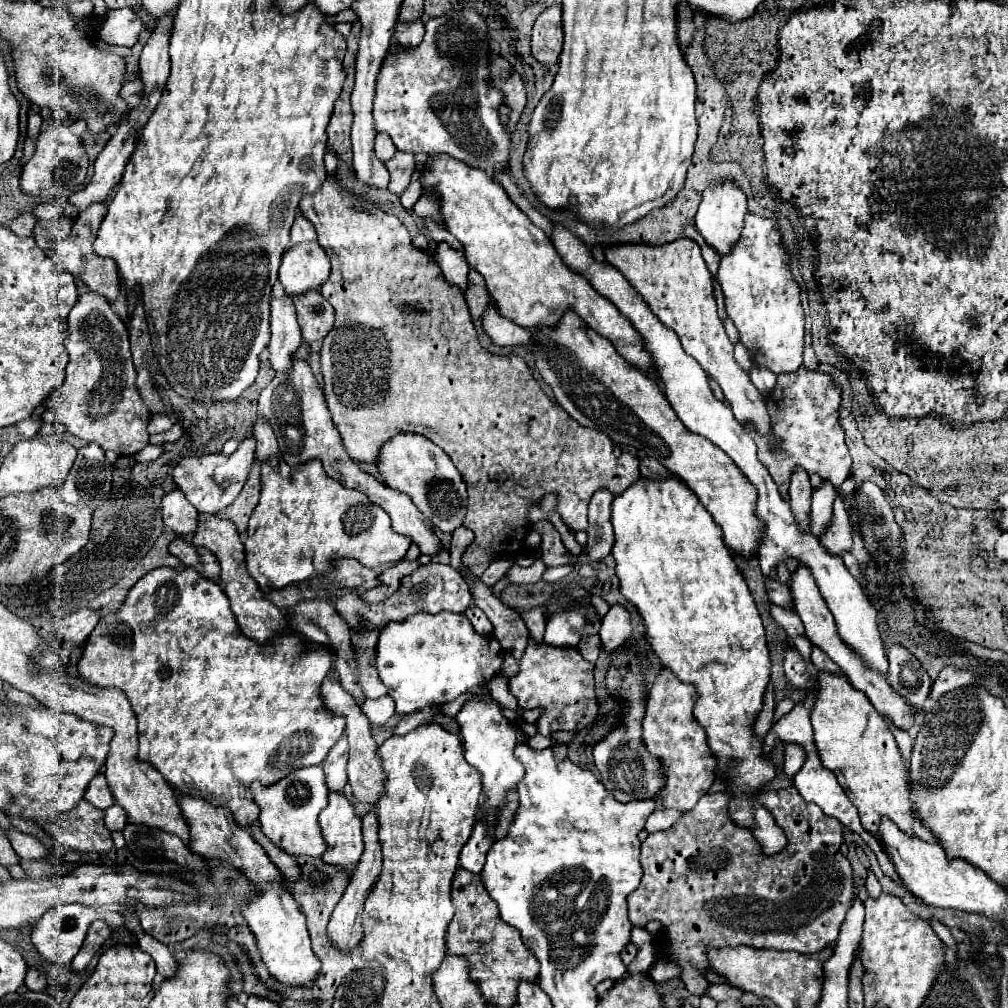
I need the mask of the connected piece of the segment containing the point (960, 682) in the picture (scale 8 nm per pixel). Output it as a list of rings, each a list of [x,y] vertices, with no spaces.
[[[945,666],[939,674],[939,678],[935,680],[933,684],[933,690],[931,690],[931,698],[937,700],[941,698],[943,694],[947,694],[949,690],[955,690],[959,686],[967,686],[967,684],[973,684],[975,676],[971,676],[971,672],[967,670],[957,670],[955,666]]]

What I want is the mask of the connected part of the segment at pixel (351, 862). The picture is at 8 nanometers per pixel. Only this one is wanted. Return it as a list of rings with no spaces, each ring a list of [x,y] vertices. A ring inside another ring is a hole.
[[[341,792],[329,794],[329,806],[319,814],[319,826],[329,844],[327,852],[321,856],[323,862],[353,872],[363,854],[361,820],[351,812],[351,804]]]

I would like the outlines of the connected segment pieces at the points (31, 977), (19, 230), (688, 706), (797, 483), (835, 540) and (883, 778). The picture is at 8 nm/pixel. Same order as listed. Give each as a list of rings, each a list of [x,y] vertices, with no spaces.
[[[29,968],[29,970],[27,970],[27,978],[25,978],[25,986],[27,986],[29,990],[33,990],[33,992],[43,992],[43,990],[47,988],[47,980],[45,980],[43,974],[39,974],[37,970]]]
[[[23,214],[23,216],[19,216],[19,218],[15,218],[13,222],[11,222],[11,232],[13,234],[17,234],[17,236],[21,236],[21,238],[27,238],[27,236],[31,236],[33,234],[33,228],[35,228],[35,216],[33,214]]]
[[[659,672],[655,686],[647,702],[643,718],[643,742],[647,750],[659,758],[663,774],[667,776],[665,786],[659,792],[663,808],[677,808],[681,812],[691,810],[715,780],[715,756],[709,750],[703,728],[693,718],[695,688],[691,684],[679,684],[671,672]]]
[[[797,466],[791,472],[791,486],[789,486],[789,504],[793,512],[799,516],[799,524],[809,532],[809,506],[811,506],[811,482],[809,474]]]
[[[837,498],[835,506],[833,506],[831,528],[819,540],[821,540],[821,544],[827,544],[827,548],[831,548],[831,552],[839,552],[839,556],[841,556],[845,550],[851,550],[851,536],[853,536],[853,528],[849,522],[849,514],[845,510],[843,500]]]
[[[789,644],[787,650],[785,650],[783,668],[785,668],[785,676],[787,676],[789,684],[795,690],[811,692],[815,688],[815,702],[811,706],[811,724],[813,724],[815,748],[819,752],[821,764],[837,776],[839,786],[845,790],[849,800],[857,806],[863,828],[875,836],[875,828],[879,826],[879,816],[885,814],[899,828],[903,828],[903,832],[911,832],[913,834],[915,816],[911,812],[911,802],[909,802],[911,790],[909,790],[909,782],[907,782],[907,770],[905,770],[905,766],[901,762],[901,754],[899,754],[897,742],[895,742],[891,730],[887,728],[885,718],[873,708],[873,704],[867,700],[867,696],[863,692],[851,688],[851,684],[849,684],[849,680],[845,676],[833,674],[833,672],[825,672],[825,670],[817,670],[817,676],[809,678],[807,660],[803,660],[803,656],[795,650],[793,644]]]

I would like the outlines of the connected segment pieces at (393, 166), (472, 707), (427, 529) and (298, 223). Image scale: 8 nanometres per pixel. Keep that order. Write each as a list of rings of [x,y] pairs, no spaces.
[[[397,152],[389,162],[385,162],[385,168],[391,174],[391,182],[389,182],[389,192],[393,194],[401,194],[411,180],[411,174],[415,172],[415,158],[413,154],[405,154],[405,152]]]
[[[475,698],[475,700],[467,702],[461,708],[461,712],[455,716],[455,720],[461,726],[461,736],[465,740],[465,760],[481,774],[481,786],[485,792],[485,802],[481,804],[481,810],[477,814],[473,834],[467,840],[467,844],[463,846],[461,856],[459,856],[459,864],[475,874],[479,874],[483,870],[485,856],[491,850],[491,846],[497,842],[497,838],[491,832],[499,824],[499,810],[501,810],[501,806],[505,806],[507,792],[515,790],[517,784],[525,776],[523,766],[513,756],[513,750],[517,744],[515,742],[515,728],[511,722],[507,722],[507,718],[503,716],[501,710],[503,708],[499,708],[499,704],[495,704],[491,698],[487,698],[487,700]]]
[[[295,360],[295,368],[291,370],[291,376],[275,374],[271,384],[259,396],[259,416],[271,420],[271,428],[279,440],[281,456],[287,464],[297,466],[297,464],[305,464],[309,460],[319,458],[323,462],[327,476],[341,482],[345,488],[355,488],[355,490],[363,492],[371,502],[381,506],[391,516],[393,530],[403,536],[409,536],[419,546],[421,554],[433,556],[441,550],[439,538],[435,536],[431,524],[427,524],[427,520],[423,520],[423,514],[415,508],[415,504],[401,492],[395,492],[387,484],[383,484],[377,478],[373,478],[371,474],[363,472],[351,460],[351,456],[345,452],[341,436],[339,436],[337,428],[333,426],[331,412],[327,410],[325,396],[317,384],[309,364],[303,364],[303,360]]]
[[[297,214],[295,224],[291,228],[291,242],[299,244],[299,242],[313,242],[313,240],[317,240],[313,224],[303,214]]]

